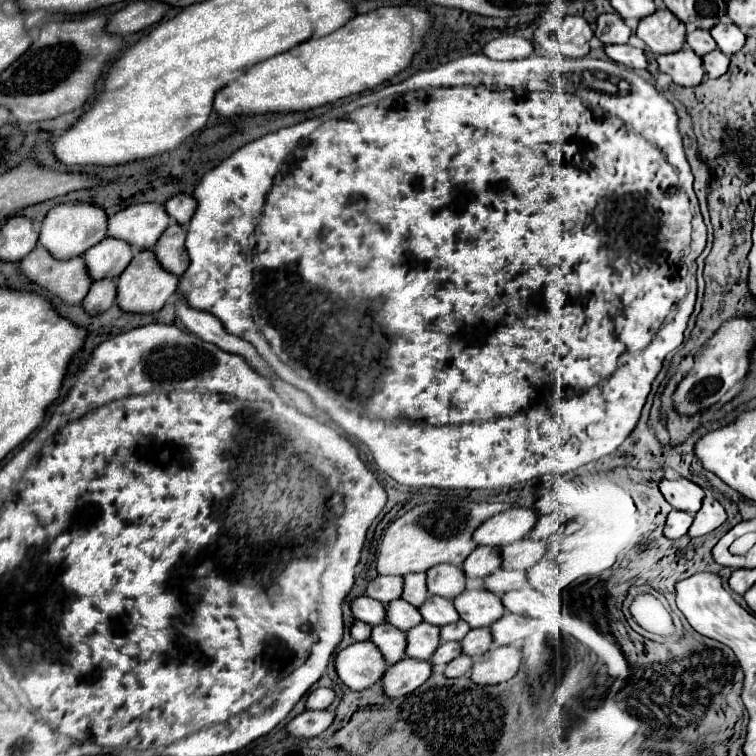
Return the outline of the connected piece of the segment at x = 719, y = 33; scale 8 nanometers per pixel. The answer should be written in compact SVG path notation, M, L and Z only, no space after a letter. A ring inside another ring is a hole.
M720 20L714 28L710 28L710 34L712 34L712 38L716 40L718 48L720 48L726 56L738 52L738 50L744 46L744 42L746 42L744 30L738 28L736 24L732 24L732 22L722 22L722 20Z

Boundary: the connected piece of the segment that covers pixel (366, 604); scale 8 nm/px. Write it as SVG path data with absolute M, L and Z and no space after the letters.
M358 596L350 602L350 608L352 608L352 614L356 620L362 620L370 626L376 626L380 622L384 622L386 618L386 608L382 602L370 598L370 596Z

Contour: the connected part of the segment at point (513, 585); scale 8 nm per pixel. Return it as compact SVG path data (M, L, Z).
M496 570L494 574L490 574L488 578L482 580L482 588L488 592L494 592L498 596L502 596L504 592L510 590L518 590L526 584L526 572L516 572L516 570Z

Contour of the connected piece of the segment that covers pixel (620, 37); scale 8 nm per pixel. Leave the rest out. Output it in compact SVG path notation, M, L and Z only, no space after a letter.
M600 14L594 34L602 44L626 44L632 30L618 14Z

